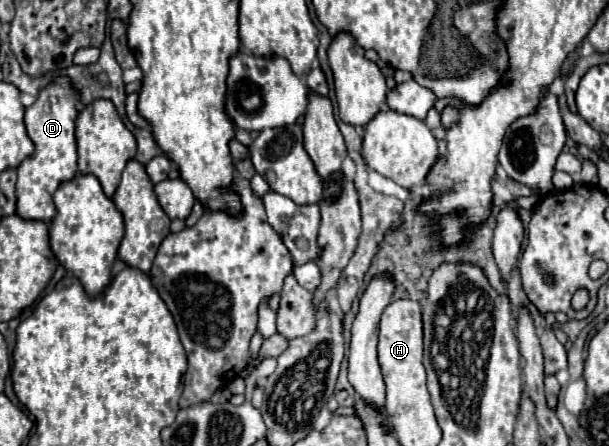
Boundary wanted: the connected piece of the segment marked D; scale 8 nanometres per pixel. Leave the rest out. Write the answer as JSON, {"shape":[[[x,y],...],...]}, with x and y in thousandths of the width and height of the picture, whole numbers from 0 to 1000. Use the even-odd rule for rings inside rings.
{"shape":[[[108,173],[92,177],[62,213],[59,231],[43,244],[43,289],[49,312],[56,316],[56,343],[49,357],[39,357],[30,374],[30,406],[26,406],[26,478],[36,491],[62,491],[82,496],[92,482],[92,464],[85,451],[89,428],[102,406],[115,406],[128,374],[125,374],[125,307],[122,280],[128,262],[128,204],[115,195]]]}

